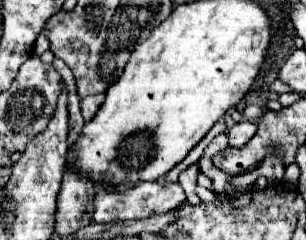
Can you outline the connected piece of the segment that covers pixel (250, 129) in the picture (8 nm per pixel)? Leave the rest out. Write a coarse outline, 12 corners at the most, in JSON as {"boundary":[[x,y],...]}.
{"boundary":[[248,120],[228,128],[230,146],[242,148],[256,134]]}

